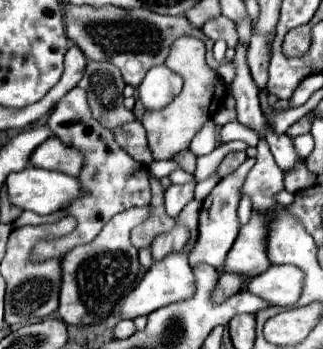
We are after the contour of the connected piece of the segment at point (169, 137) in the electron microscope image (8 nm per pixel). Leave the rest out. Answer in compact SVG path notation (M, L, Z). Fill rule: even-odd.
M182 36L174 42L168 60L164 62L170 70L174 70L176 74L180 74L184 78L184 88L182 92L174 98L174 102L170 106L166 106L166 110L158 110L158 112L146 112L142 126L146 128L146 136L148 136L148 146L152 150L154 160L170 160L174 158L178 152L186 150L192 142L192 138L196 136L196 132L202 128L202 124L206 120L212 118L212 114L216 112L216 108L224 102L226 98L226 88L224 82L216 76L216 72L206 64L206 46L202 40L192 38L192 36Z

